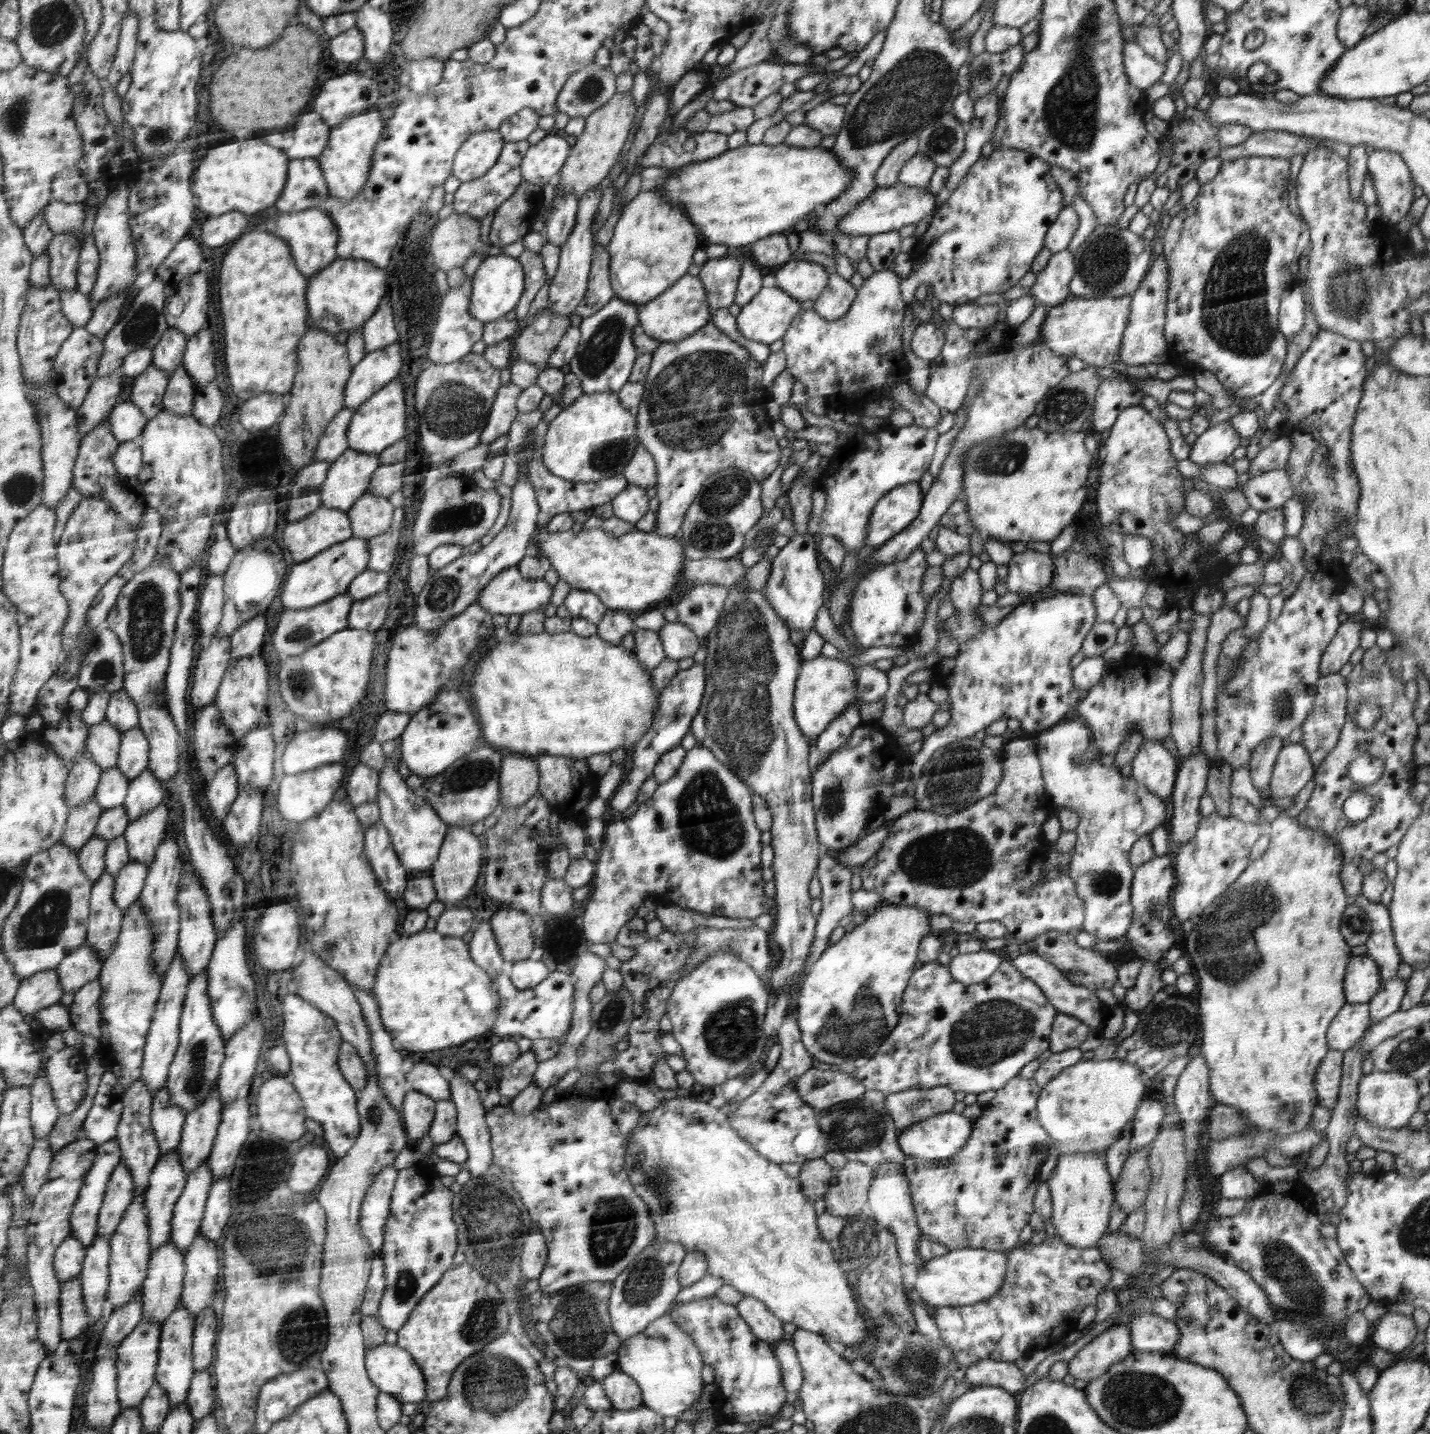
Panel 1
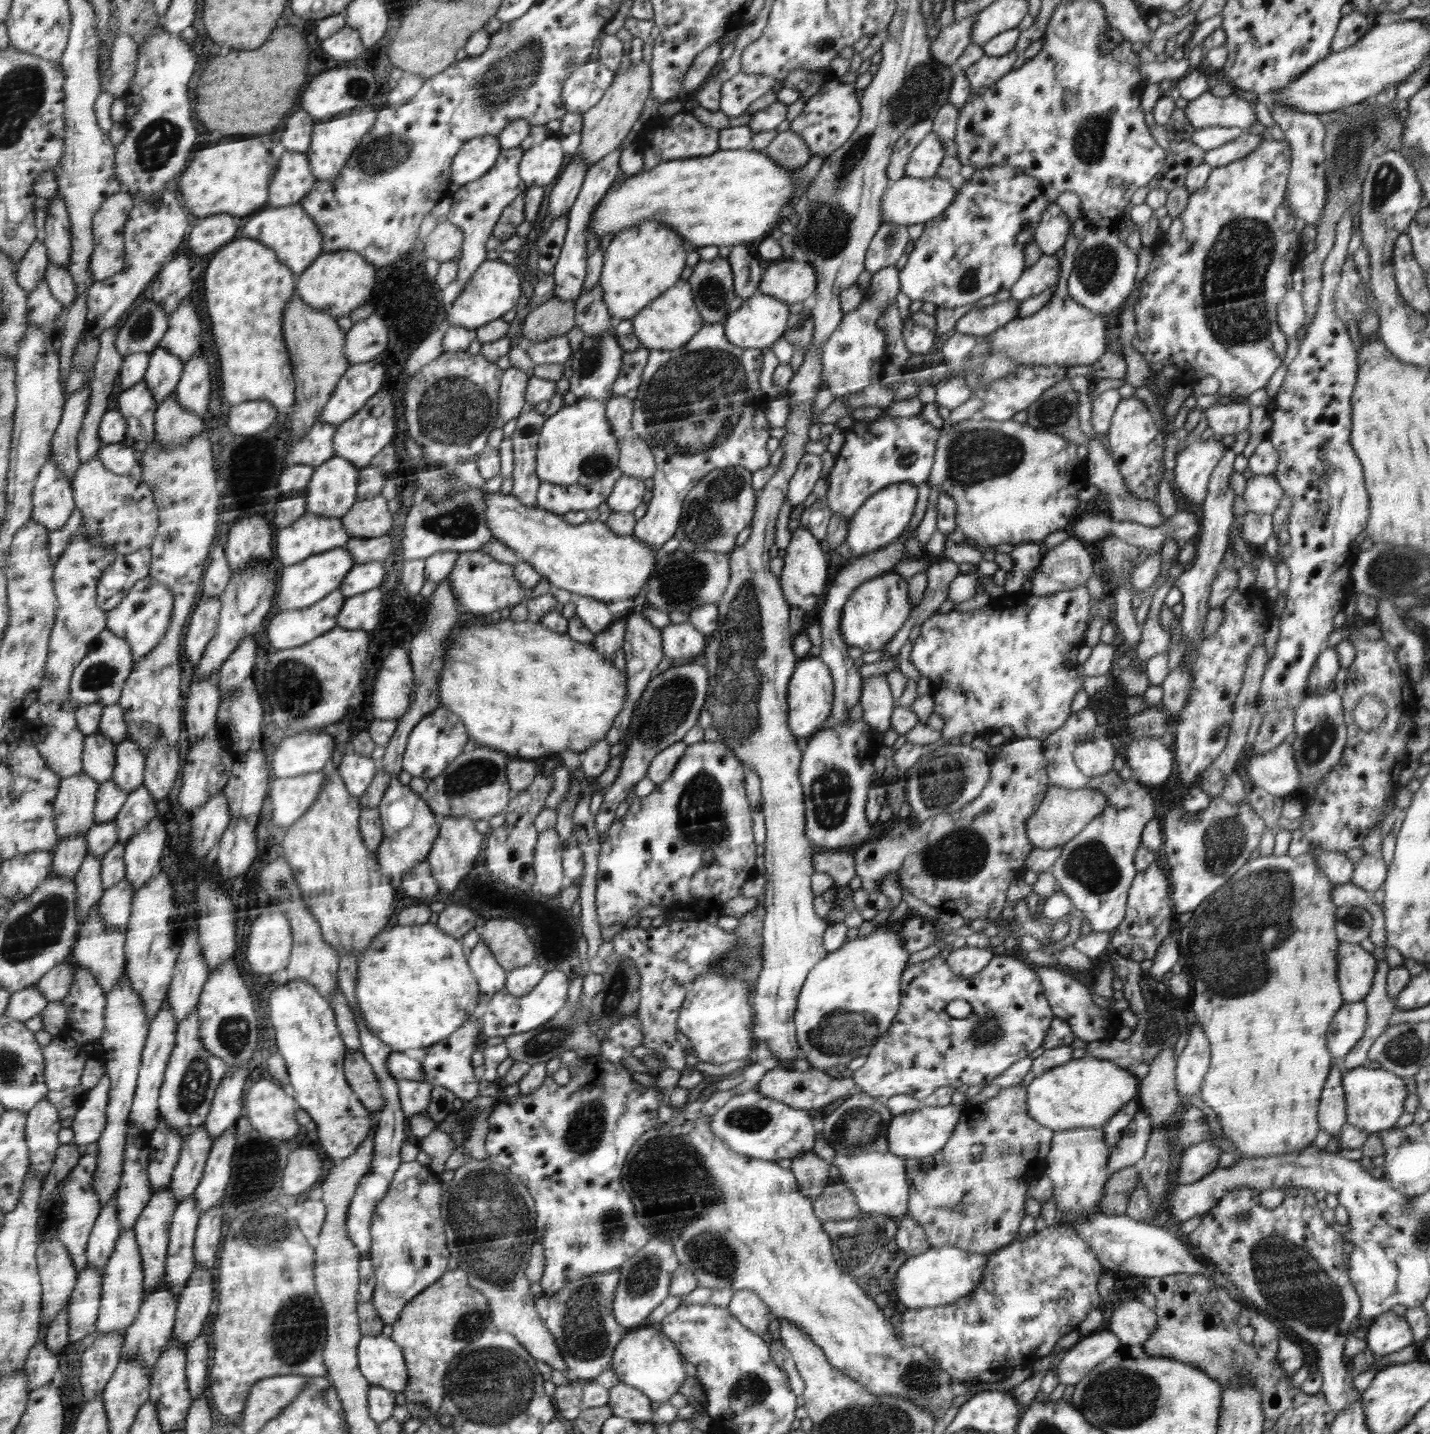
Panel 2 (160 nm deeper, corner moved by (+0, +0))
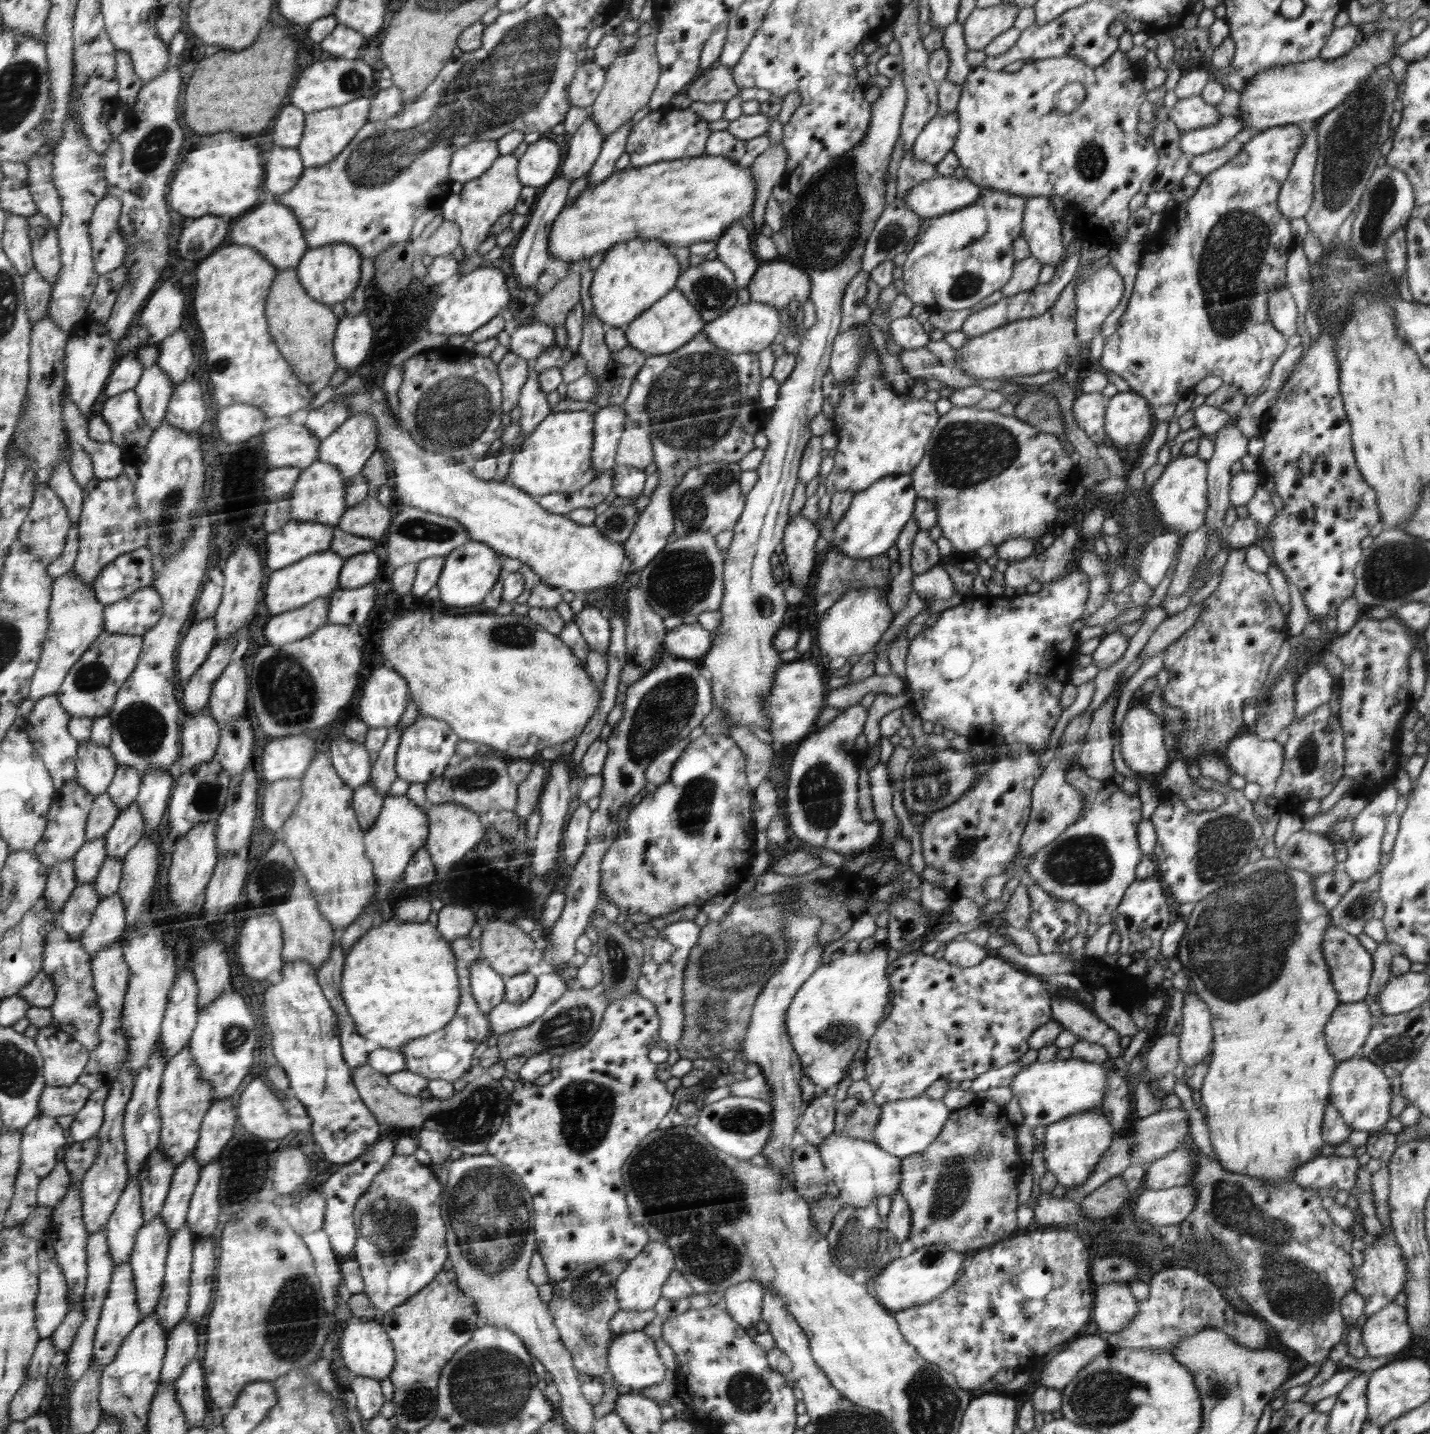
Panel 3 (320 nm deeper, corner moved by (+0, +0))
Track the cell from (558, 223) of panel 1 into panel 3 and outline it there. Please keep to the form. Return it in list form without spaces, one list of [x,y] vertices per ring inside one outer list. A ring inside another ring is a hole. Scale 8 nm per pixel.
[[[588,117],[578,127],[576,132],[566,138],[566,160],[562,172],[571,183],[591,169],[598,158],[603,143],[597,122]]]

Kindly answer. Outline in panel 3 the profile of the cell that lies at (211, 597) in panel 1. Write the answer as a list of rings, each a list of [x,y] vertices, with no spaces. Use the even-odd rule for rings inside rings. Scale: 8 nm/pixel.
[[[206,619],[193,622],[178,653],[181,685],[185,685],[202,666],[217,640],[216,620]]]

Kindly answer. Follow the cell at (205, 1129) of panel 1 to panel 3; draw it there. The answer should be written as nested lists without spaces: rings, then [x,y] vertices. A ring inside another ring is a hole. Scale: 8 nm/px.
[[[191,1154],[180,1166],[177,1166],[173,1174],[169,1196],[166,1197],[165,1208],[161,1210],[171,1238],[174,1237],[174,1232],[181,1230],[186,1222],[189,1204],[200,1178],[201,1168],[195,1156]]]

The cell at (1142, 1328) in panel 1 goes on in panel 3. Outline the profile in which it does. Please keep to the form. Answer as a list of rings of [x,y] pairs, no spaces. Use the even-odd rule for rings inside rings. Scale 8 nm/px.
[[[1128,1283],[1095,1286],[1091,1319],[1098,1325],[1099,1333],[1118,1334],[1126,1330],[1126,1326],[1134,1322],[1138,1310],[1140,1302],[1132,1295]]]

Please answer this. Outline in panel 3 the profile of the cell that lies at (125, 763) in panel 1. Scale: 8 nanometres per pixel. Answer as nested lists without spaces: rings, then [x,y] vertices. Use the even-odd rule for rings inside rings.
[[[118,766],[107,793],[119,812],[137,801],[143,780],[141,771],[133,766]]]

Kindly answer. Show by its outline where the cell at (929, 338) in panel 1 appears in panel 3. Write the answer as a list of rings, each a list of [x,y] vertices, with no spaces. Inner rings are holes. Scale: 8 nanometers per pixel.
[[[911,315],[903,316],[890,324],[892,341],[903,349],[914,350],[922,348],[931,342],[930,334],[923,330],[923,324]]]

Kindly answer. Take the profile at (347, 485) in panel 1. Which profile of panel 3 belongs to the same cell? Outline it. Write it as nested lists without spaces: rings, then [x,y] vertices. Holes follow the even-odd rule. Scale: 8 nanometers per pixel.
[[[320,460],[300,472],[300,480],[288,496],[291,520],[329,523],[336,526],[345,514],[345,486],[343,472],[332,463]]]

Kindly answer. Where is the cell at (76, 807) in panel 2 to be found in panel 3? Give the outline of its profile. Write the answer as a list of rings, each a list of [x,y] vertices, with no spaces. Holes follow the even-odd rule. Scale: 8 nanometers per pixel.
[[[75,780],[57,790],[56,800],[50,807],[49,825],[45,830],[44,838],[33,850],[34,854],[49,870],[54,869],[61,862],[73,860],[76,852],[87,842],[86,824],[94,799],[95,797]]]

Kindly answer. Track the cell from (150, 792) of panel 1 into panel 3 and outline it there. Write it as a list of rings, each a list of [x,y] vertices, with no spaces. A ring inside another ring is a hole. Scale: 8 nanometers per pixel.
[[[137,802],[120,811],[105,835],[107,858],[124,860],[126,854],[144,837],[144,826],[144,816]]]

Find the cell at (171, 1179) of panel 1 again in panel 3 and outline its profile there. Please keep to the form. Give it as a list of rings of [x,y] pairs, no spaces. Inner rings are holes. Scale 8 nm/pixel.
[[[162,1214],[145,1222],[137,1234],[136,1244],[129,1263],[134,1273],[134,1287],[136,1287],[136,1303],[140,1311],[140,1321],[154,1313],[160,1305],[161,1295],[164,1293],[165,1262],[168,1260],[170,1234],[168,1225]]]

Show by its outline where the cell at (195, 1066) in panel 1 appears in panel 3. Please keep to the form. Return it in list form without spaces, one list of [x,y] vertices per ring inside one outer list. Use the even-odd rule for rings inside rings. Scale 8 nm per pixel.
[[[189,1044],[170,1058],[165,1066],[164,1076],[161,1080],[161,1095],[159,1110],[161,1113],[161,1136],[159,1150],[164,1151],[177,1166],[182,1164],[186,1157],[196,1151],[200,1142],[201,1124],[205,1120],[205,1114],[215,1100],[214,1086],[209,1079],[201,1078],[200,1066]]]

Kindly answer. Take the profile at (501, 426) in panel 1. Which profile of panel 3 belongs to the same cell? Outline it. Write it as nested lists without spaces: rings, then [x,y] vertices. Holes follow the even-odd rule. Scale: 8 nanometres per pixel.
[[[511,351],[504,356],[501,362],[501,378],[504,383],[504,398],[502,410],[505,413],[512,412],[512,408],[518,402],[518,396],[521,396],[525,388],[525,382],[529,378],[531,369],[530,362],[520,355]]]

